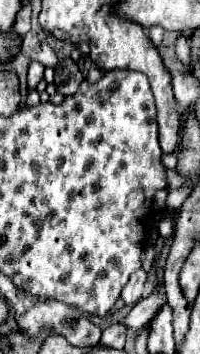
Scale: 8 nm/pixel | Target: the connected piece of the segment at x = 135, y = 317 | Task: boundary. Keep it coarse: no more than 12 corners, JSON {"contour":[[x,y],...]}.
{"contour":[[159,285],[141,299],[123,319],[125,327],[145,327],[165,303],[165,287]]}

